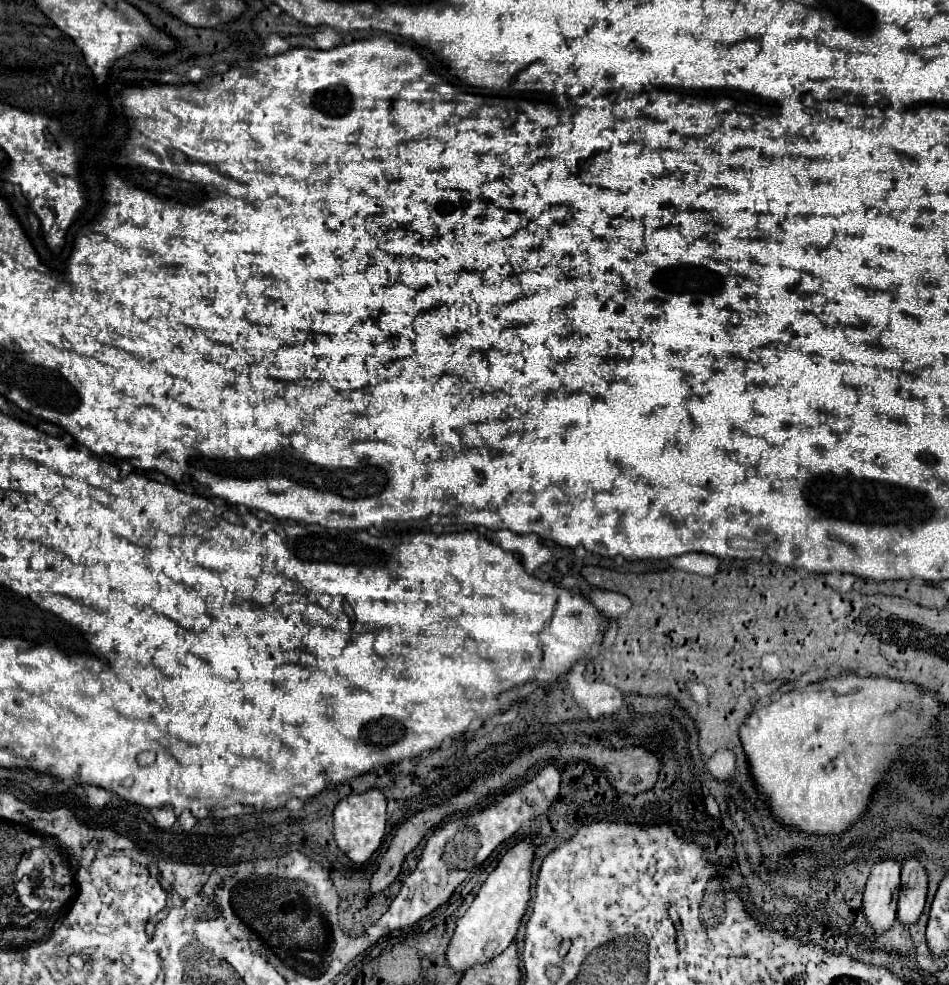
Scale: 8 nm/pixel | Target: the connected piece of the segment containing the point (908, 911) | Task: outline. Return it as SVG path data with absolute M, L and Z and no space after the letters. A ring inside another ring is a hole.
M919 854L907 856L901 870L901 892L897 920L903 926L913 926L921 916L927 898L927 870L921 866Z

